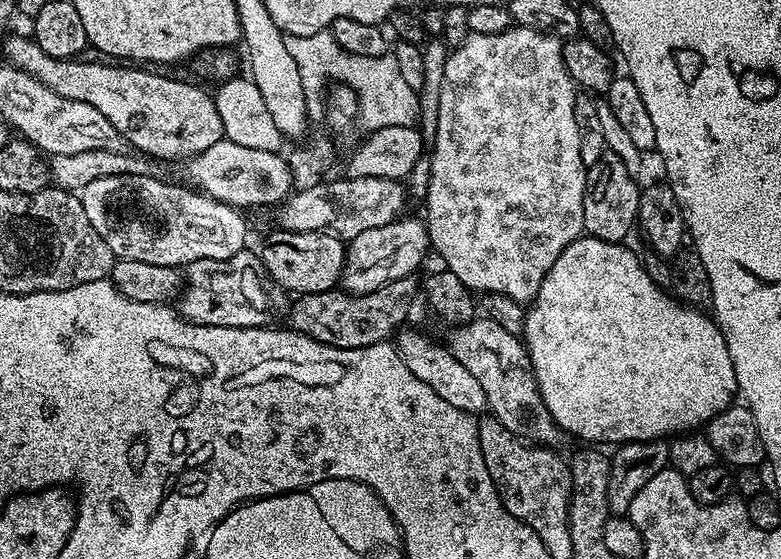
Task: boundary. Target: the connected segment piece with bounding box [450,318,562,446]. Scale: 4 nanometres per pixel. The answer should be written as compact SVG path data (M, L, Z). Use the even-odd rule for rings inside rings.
M492 318L476 319L469 319L461 323L464 324L461 328L453 330L450 347L454 358L458 358L458 362L478 378L482 390L486 390L487 411L521 440L536 446L556 446L562 433L550 410L546 410L523 339L504 330Z

